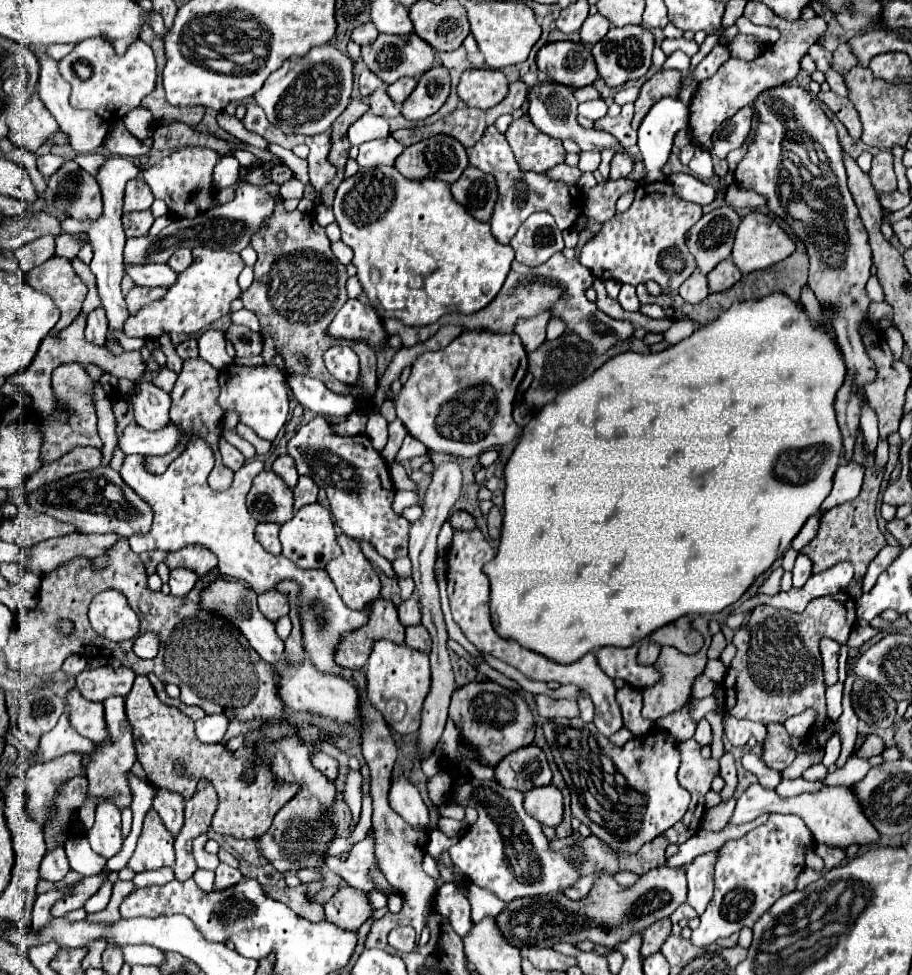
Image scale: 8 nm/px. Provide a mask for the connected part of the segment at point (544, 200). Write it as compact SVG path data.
M495 126L485 128L481 140L473 148L467 148L467 156L469 156L471 166L477 166L479 170L493 174L497 180L499 202L497 202L493 218L491 218L491 232L495 234L495 238L501 244L509 244L511 238L515 236L519 224L523 224L537 210L549 212L557 220L559 230L571 228L575 224L575 220L583 214L583 192L577 186L569 186L559 180L551 180L545 174L521 172L515 164L511 146L507 144L505 136Z

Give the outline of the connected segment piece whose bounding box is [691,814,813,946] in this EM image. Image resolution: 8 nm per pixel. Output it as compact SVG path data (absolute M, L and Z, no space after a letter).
M771 814L763 826L747 832L739 840L725 842L717 852L713 898L701 914L699 928L691 934L691 942L695 946L707 946L717 938L739 932L743 926L753 928L757 918L761 918L775 900L795 890L797 876L805 868L805 850L811 850L811 846L813 836L809 828L793 814Z

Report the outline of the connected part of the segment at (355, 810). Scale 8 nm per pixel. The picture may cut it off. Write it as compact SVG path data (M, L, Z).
M349 772L347 774L347 782L345 782L345 800L351 808L351 814L353 814L353 820L351 820L351 832L353 828L357 826L357 820L359 820L359 812L361 812L361 774L359 772Z

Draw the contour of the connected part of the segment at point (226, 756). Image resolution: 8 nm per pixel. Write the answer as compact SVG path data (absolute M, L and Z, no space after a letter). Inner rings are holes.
M137 676L131 692L125 696L125 714L133 730L133 744L137 752L137 760L141 762L147 782L157 788L165 788L169 792L179 792L181 796L191 798L195 794L195 784L201 778L209 778L219 794L219 808L213 816L211 828L217 834L233 836L233 838L261 838L269 826L273 816L287 804L293 794L299 792L299 786L275 782L271 774L269 760L265 756L253 760L241 760L237 754L227 752L223 744L203 744L195 736L193 720L181 714L173 706L165 706L147 676ZM173 758L181 758L187 766L189 778L179 778L173 770Z

